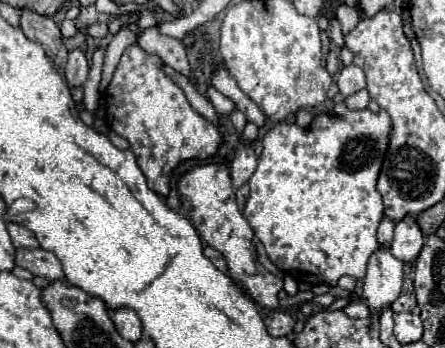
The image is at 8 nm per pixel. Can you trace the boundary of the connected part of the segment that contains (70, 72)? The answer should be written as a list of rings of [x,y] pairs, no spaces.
[[[80,49],[70,51],[68,63],[66,63],[66,69],[64,69],[64,77],[66,77],[70,87],[82,87],[82,83],[86,81],[88,61],[86,61],[86,55]]]

